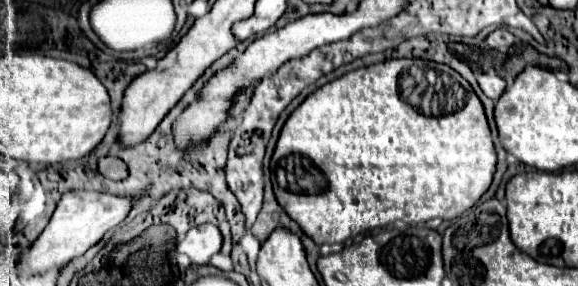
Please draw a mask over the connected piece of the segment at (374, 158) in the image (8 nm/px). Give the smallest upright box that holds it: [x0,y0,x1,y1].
[271,58,497,246]

